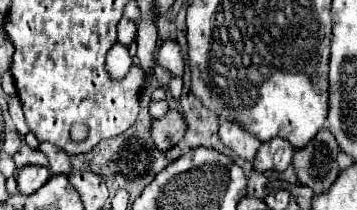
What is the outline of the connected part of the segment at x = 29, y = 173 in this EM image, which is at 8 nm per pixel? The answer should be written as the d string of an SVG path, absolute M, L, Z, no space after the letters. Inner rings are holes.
M23 166L17 170L17 188L21 194L33 194L37 192L47 180L49 180L49 170L45 166Z

